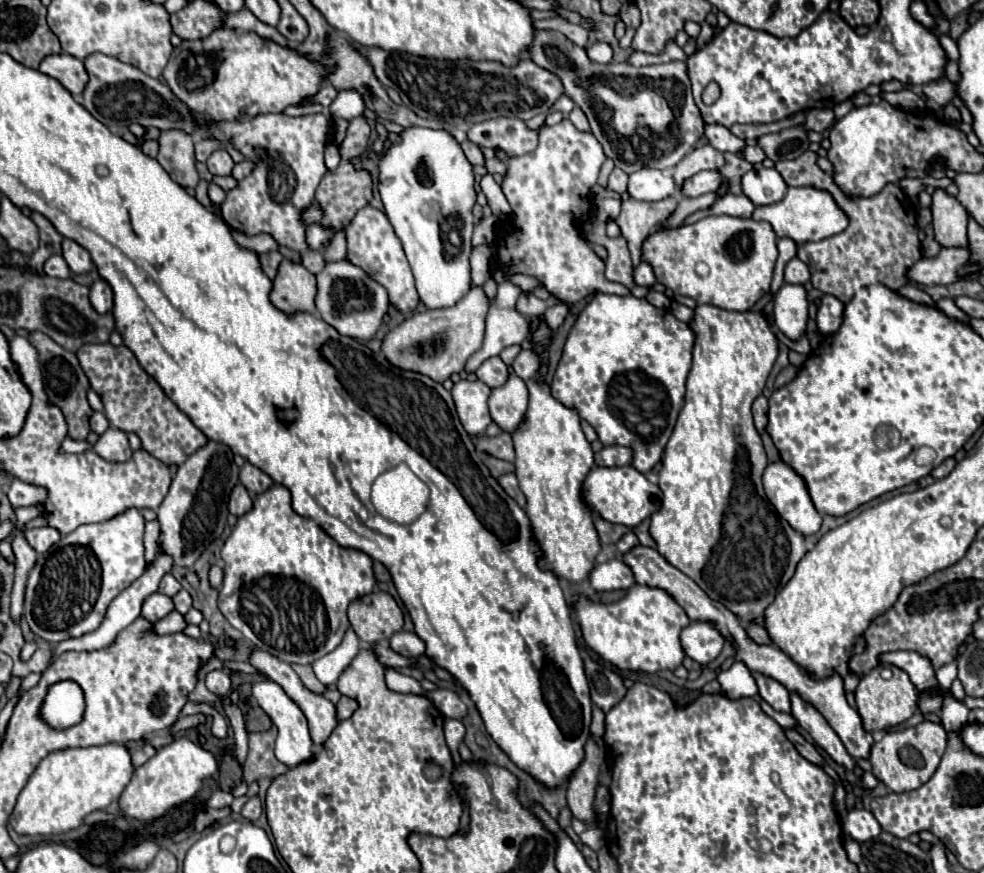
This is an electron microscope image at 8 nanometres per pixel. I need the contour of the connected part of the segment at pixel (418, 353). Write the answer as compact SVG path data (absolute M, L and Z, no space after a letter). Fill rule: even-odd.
M473 286L455 306L413 314L409 320L387 332L381 344L381 354L389 364L395 364L395 368L419 372L443 384L453 374L461 374L467 358L481 348L487 310L489 298L485 290L481 286Z

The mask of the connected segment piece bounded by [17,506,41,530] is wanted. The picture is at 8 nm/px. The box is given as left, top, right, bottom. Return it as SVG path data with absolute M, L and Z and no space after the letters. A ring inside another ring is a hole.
M35 506L35 508L19 508L17 510L17 524L19 524L19 528L23 530L23 524L33 520L33 518L37 518L37 516L41 516L39 506Z

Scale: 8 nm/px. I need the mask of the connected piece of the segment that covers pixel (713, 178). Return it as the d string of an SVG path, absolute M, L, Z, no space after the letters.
M703 170L695 176L691 176L683 184L683 194L695 198L695 196L701 196L707 192L715 192L721 184L723 184L723 176L719 170Z

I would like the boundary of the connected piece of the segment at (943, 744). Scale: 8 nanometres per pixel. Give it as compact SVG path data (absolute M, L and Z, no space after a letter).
M921 722L913 728L887 732L881 740L871 746L871 768L879 782L883 782L893 792L915 790L925 784L937 770L941 756L947 748L947 732L939 722Z

